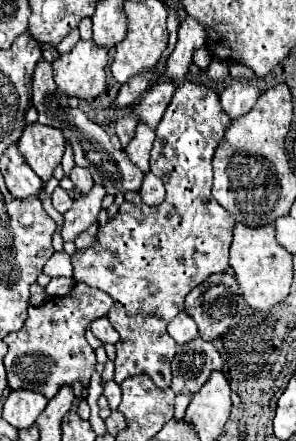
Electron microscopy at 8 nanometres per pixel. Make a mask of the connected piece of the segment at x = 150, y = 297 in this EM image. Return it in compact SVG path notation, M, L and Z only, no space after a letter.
M185 79L165 115L163 121L157 125L157 139L151 149L151 173L155 173L167 189L167 197L159 207L149 207L145 203L131 205L123 203L119 207L119 213L109 219L103 227L97 231L97 241L91 247L77 249L71 255L73 265L73 279L81 281L89 287L101 289L113 299L113 307L107 313L107 319L121 335L121 341L117 347L117 359L115 359L115 383L123 383L131 375L147 373L155 381L157 387L165 389L171 385L171 361L177 351L177 343L167 335L165 325L183 311L183 303L187 293L205 281L209 275L225 271L229 267L229 247L233 239L233 225L235 217L223 209L211 195L211 159L217 149L217 145L223 141L223 133L227 125L231 123L231 117L225 115L219 93L211 87L205 87L201 83Z

